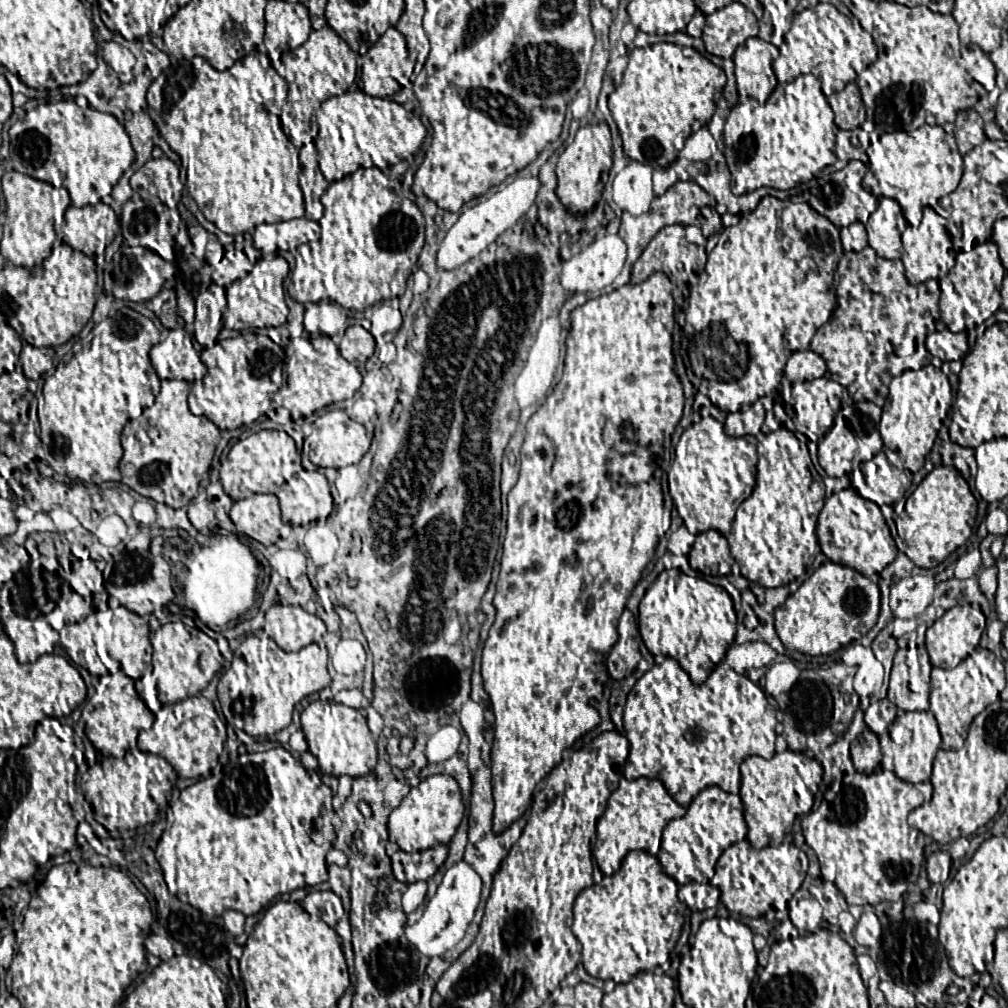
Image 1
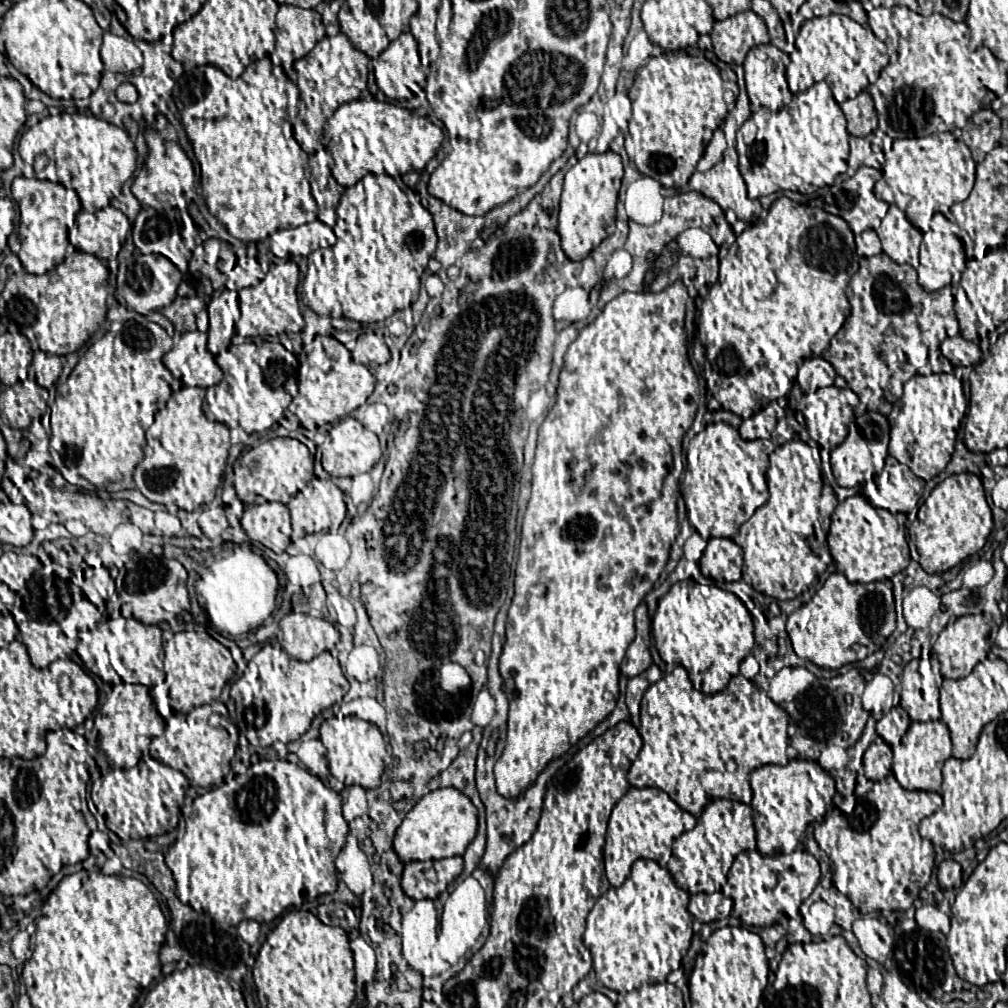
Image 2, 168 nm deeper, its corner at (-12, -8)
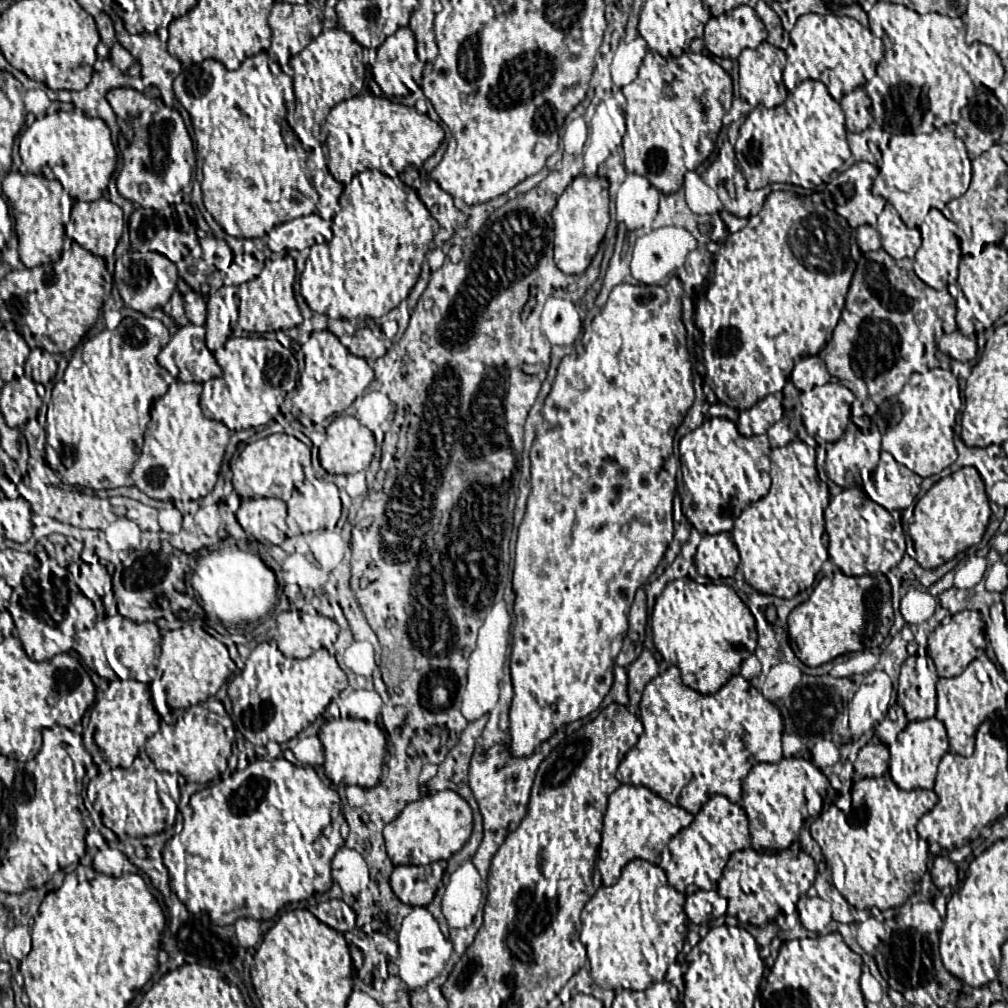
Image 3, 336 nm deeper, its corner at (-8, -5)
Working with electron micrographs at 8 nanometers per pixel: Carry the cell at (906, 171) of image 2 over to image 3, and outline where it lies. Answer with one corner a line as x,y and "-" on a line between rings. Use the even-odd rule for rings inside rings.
948,127
936,129
928,135
894,135
883,129
882,136
870,137
870,141
882,151
879,173
872,184
872,193
888,200
900,213
908,227
920,227
928,211
944,209
948,201
966,193
972,178
972,164
964,142

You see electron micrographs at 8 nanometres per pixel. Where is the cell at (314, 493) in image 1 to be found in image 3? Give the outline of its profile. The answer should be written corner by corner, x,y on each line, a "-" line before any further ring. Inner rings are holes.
312,471
302,481
296,481
292,497
288,499
286,505
288,505
288,529
292,533
308,533
323,529
323,534
328,534
336,527
342,511
338,487
334,483
316,479

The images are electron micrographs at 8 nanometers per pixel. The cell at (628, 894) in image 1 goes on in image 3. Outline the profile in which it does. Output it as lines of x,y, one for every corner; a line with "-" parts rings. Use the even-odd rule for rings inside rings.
632,859
624,869
616,885
600,887
596,895
586,903
581,912
582,928
580,941
586,945
588,961
590,961
590,975
602,989
632,989
644,991
650,983
662,981
666,967
682,949
684,935
686,935
686,913
684,913
684,895
672,889
666,881
666,875
660,867

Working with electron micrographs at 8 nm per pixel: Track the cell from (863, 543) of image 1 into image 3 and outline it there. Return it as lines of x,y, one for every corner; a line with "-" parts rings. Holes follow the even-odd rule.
856,487
854,489
844,489
842,493
834,495
830,499
830,505
824,509
824,521
826,521
826,533
830,537
830,543
828,543
830,559
836,567
842,569
844,575
888,573
904,557
906,545
904,545
902,529
896,525
894,517
884,507
878,507
878,503
870,503
870,499
866,499
866,493
862,489
856,489

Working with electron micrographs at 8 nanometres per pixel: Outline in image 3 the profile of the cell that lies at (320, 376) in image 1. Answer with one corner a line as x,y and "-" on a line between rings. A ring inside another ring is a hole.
318,331
312,335
312,345
306,345
306,367
300,375
300,393
302,413
306,413
314,423
322,423
330,415
342,413
352,405
352,401
368,387
374,379
372,367
366,359
352,355
330,331

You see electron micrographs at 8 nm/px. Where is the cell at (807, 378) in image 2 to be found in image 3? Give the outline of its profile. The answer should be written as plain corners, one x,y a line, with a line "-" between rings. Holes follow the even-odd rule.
804,357
800,363
796,363
790,379
796,385
796,389
806,391
810,387
828,383
830,373
826,369
826,363
820,357

